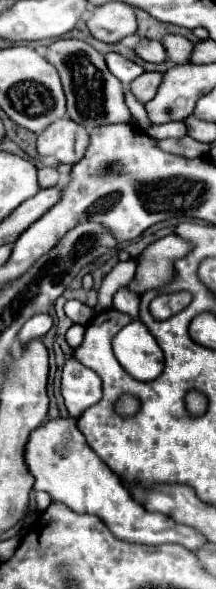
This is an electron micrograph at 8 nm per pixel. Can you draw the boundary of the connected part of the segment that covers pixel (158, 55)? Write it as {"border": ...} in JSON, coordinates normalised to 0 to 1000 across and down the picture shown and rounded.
{"border":[[[657,66],[620,87],[630,87],[639,97],[657,97],[685,107],[759,107],[778,100],[769,97],[769,83],[759,83],[759,76],[741,70]]]}

